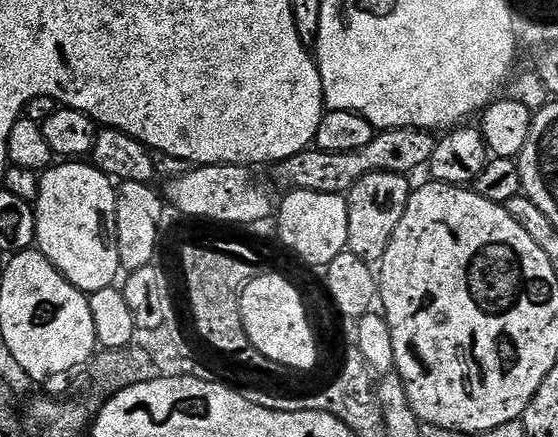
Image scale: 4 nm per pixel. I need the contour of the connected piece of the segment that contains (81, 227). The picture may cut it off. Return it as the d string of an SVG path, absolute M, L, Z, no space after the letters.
M60 161L40 175L40 188L34 204L35 246L64 274L66 281L85 293L111 287L122 275L116 236L116 189L117 184L88 161Z

